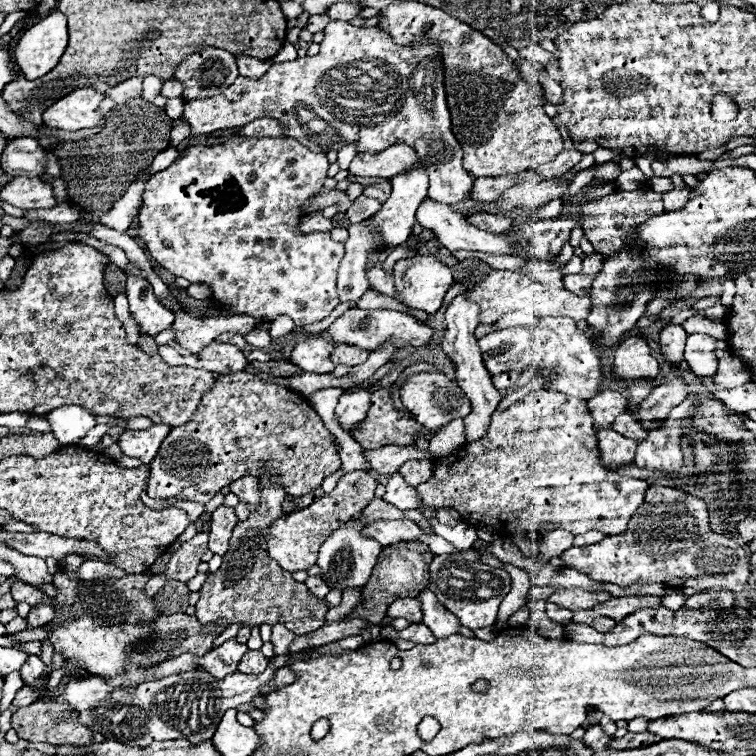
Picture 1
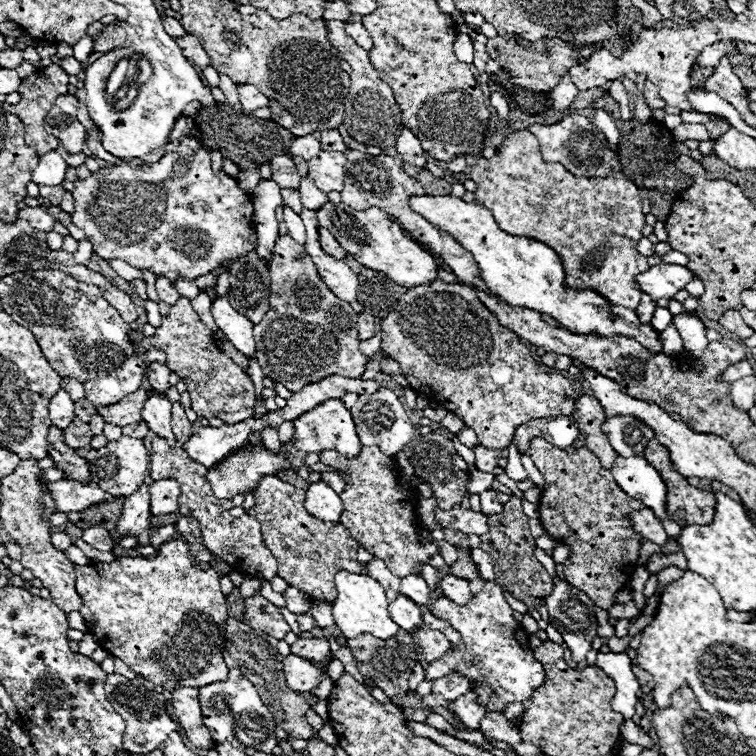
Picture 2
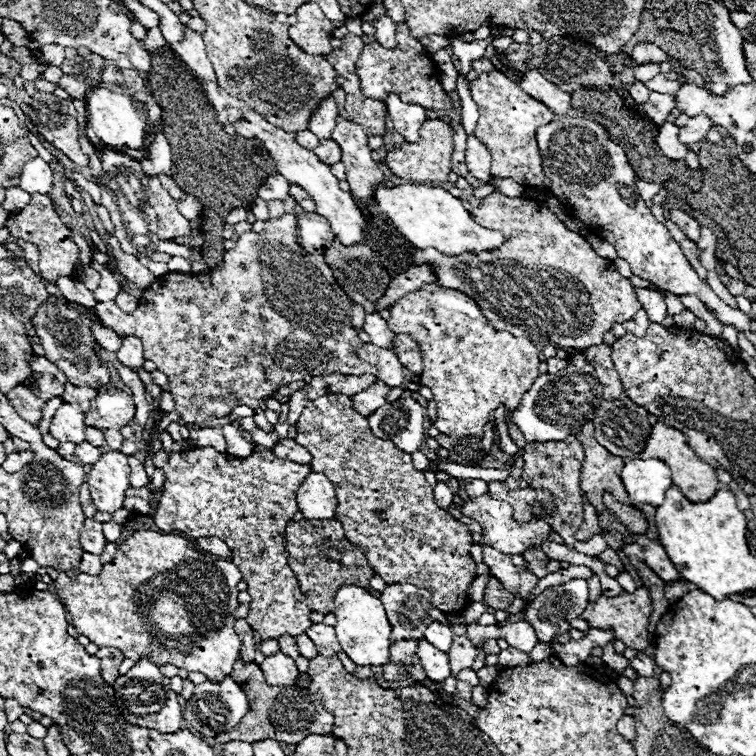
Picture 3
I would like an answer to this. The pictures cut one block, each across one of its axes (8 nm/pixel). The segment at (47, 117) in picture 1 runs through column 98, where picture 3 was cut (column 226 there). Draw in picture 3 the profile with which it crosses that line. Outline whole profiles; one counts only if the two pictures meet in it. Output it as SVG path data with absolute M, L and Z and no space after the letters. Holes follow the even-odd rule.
M204 84L204 92L210 100L210 104L214 106L216 110L216 116L218 116L218 122L220 124L226 124L226 106L234 106L234 108L240 108L244 110L244 120L236 124L236 134L240 136L246 136L246 138L258 138L264 142L264 146L268 148L272 160L276 162L278 166L278 172L288 180L288 182L294 182L298 186L302 186L310 198L316 202L316 214L324 216L328 222L330 222L330 228L332 228L332 234L344 244L344 246L354 246L354 244L364 244L364 214L362 210L358 208L358 204L354 202L354 196L350 192L344 192L340 190L340 184L336 180L336 176L330 172L330 166L320 162L318 156L312 152L312 150L306 150L302 148L296 140L294 140L294 134L292 132L286 132L270 122L266 122L260 114L252 112L242 100L226 94L220 86L216 84Z

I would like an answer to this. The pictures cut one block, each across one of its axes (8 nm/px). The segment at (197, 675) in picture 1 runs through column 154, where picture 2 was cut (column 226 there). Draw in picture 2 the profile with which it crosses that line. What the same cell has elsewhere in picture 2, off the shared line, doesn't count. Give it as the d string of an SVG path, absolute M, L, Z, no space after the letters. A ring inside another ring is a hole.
M230 668L228 680L212 682L212 684L206 684L206 686L200 688L200 710L202 710L202 720L204 720L212 740L216 744L228 742L228 744L234 744L234 748L242 748L242 750L250 748L250 754L252 754L252 750L256 750L256 752L272 752L274 746L278 744L278 738L276 738L276 732L274 732L276 720L274 720L272 712L268 710L268 706L258 696L256 686L248 680L246 674L242 674L240 668Z

